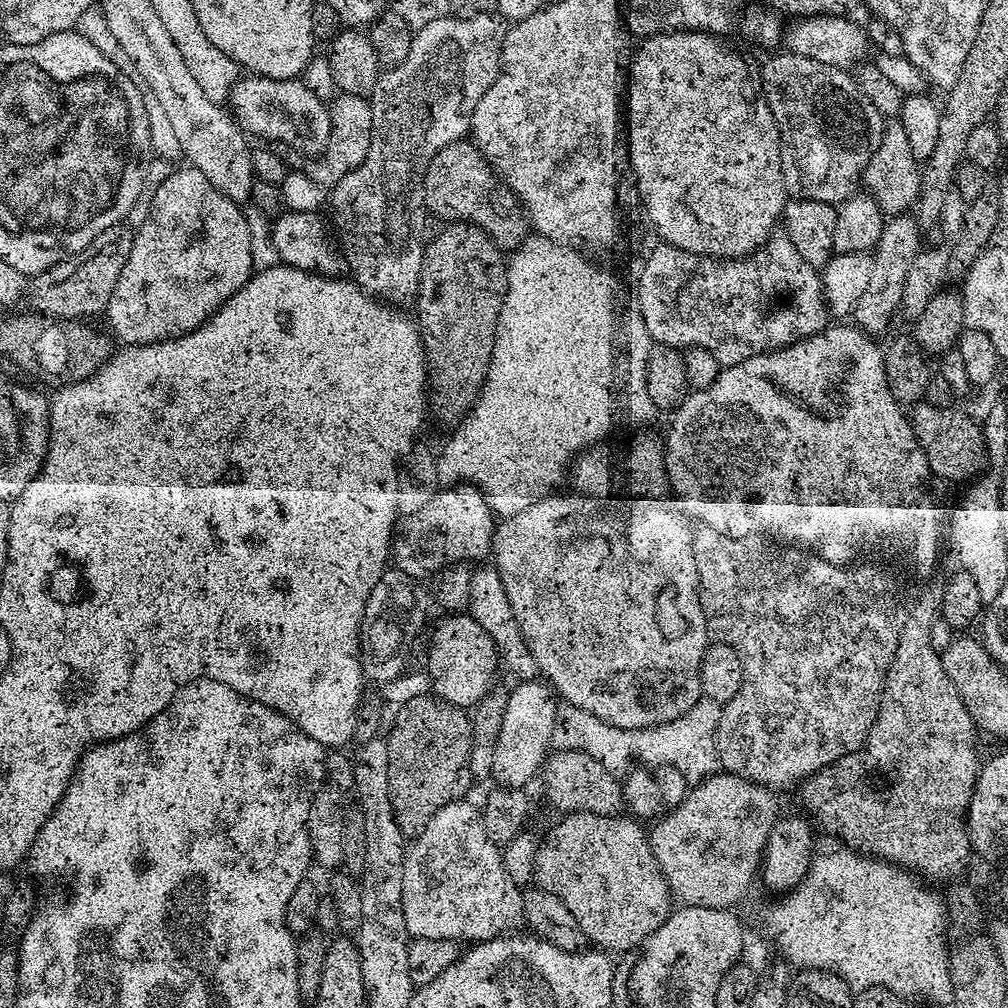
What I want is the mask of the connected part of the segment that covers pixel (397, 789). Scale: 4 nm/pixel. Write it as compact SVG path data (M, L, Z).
M427 694L424 696L410 699L400 710L398 716L394 719L394 724L389 727L386 732L386 741L389 750L389 798L390 806L393 807L394 818L397 820L398 826L401 828L401 834L405 838L415 838L422 834L422 830L426 830L426 826L430 822L430 818L434 818L434 814L438 814L438 810L442 810L447 804L453 804L455 800L464 800L467 797L468 787L474 784L468 763L470 762L470 738L472 737L472 722L469 713L465 709L460 708L456 704L446 702L441 696L435 694Z

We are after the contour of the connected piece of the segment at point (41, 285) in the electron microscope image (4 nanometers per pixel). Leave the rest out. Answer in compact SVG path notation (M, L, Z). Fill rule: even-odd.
M123 223L110 226L102 230L102 234L98 234L98 238L91 240L81 252L64 257L44 272L35 273L26 288L27 299L32 299L32 304L36 307L33 309L49 318L62 320L92 318L88 316L96 316L99 312L101 315L107 309L110 298L114 294L114 286L118 286L118 278L122 274L122 266L126 266L126 258L130 258L133 233L127 230L129 231Z

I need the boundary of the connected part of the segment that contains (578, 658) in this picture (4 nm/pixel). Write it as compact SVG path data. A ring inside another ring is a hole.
M560 495L545 496L543 500L534 502L534 506L518 514L503 517L495 525L492 533L491 559L494 561L496 573L502 578L506 598L510 598L510 606L514 610L514 618L522 630L526 646L530 654L534 654L537 669L559 695L560 692L564 695L561 697L567 703L578 706L594 714L594 718L602 718L602 722L610 722L619 728L649 728L655 724L670 722L674 718L682 718L682 714L686 714L690 706L694 706L702 699L700 667L704 651L710 643L706 614L700 601L700 579L694 560L694 528L693 525L688 525L689 517L683 511L675 512L674 509L660 504L664 502L646 496Z

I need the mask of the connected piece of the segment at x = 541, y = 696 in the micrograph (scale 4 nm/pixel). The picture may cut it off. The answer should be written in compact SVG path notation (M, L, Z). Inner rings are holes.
M520 682L516 689L508 692L508 705L506 718L502 718L502 734L498 734L498 747L494 750L494 770L492 780L501 788L524 788L532 779L537 779L538 773L543 769L546 757L552 744L552 731L556 717L557 701L552 700L554 692L544 682Z

